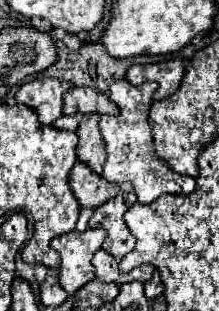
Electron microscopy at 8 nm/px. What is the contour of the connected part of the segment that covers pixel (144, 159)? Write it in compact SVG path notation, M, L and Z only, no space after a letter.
M127 80L115 82L109 88L109 98L121 108L119 116L101 116L99 128L103 140L107 144L107 162L103 166L103 178L109 182L131 182L135 186L137 202L147 204L159 198L161 194L191 194L195 190L195 178L181 176L171 170L163 158L157 156L153 146L153 134L149 126L149 106L153 102L153 92L157 90L157 82L145 82L141 86L133 86Z

